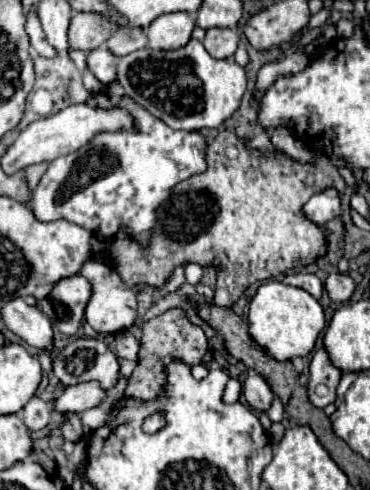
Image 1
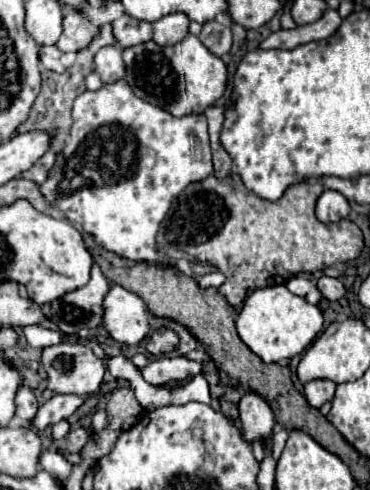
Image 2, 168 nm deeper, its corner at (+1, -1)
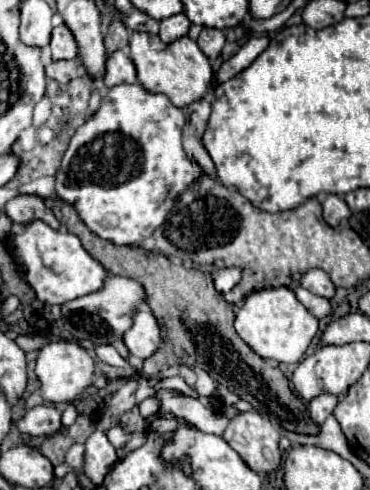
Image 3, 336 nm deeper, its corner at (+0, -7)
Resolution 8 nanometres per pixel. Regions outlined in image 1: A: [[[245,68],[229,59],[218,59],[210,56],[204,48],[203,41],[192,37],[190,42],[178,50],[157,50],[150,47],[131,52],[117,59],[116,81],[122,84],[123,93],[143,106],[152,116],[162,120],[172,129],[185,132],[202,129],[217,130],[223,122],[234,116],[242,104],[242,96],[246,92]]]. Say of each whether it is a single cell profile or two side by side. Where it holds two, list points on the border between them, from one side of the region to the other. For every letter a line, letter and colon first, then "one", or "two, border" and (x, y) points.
A: one

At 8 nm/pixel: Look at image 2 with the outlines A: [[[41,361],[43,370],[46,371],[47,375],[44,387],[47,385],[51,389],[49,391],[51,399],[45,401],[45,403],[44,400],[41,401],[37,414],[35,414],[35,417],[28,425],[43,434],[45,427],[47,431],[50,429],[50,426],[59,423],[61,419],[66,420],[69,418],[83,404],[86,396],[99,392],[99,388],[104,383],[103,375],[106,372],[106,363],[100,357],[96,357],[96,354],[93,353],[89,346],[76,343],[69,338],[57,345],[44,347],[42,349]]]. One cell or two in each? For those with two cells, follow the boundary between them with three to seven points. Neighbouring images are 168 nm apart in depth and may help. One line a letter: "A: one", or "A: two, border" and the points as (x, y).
A: two, border (51, 394), (71, 393), (84, 397)

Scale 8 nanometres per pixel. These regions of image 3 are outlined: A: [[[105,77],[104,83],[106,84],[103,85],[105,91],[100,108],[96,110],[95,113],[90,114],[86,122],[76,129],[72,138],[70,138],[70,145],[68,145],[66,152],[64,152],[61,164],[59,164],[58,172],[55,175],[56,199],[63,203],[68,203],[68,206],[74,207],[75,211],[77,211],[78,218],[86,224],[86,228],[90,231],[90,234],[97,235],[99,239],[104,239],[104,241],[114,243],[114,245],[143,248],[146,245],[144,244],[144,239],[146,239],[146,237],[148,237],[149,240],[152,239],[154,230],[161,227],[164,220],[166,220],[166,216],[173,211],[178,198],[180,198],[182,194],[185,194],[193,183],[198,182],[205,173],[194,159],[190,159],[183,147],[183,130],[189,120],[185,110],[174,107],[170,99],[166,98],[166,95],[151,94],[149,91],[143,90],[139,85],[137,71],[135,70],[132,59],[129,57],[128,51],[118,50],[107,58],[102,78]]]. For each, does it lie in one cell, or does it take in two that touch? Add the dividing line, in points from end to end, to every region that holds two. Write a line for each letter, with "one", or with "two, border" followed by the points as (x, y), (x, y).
A: two, border (137, 82), (122, 82), (105, 89)

